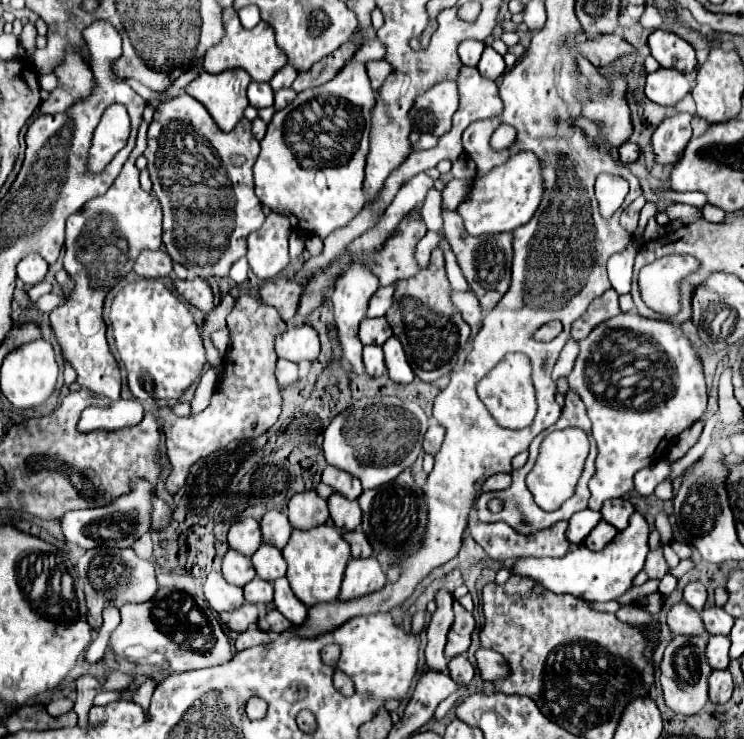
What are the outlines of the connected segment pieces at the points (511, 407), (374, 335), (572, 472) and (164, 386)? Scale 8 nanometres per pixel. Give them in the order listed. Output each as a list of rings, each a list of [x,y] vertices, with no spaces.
[[[507,354],[505,360],[501,360],[501,364],[497,364],[477,386],[479,398],[485,402],[487,410],[499,424],[507,428],[525,428],[533,422],[537,402],[531,374],[530,360],[525,360],[523,354]]]
[[[365,318],[359,328],[359,340],[363,344],[385,344],[393,336],[391,326],[385,318]]]
[[[581,428],[555,430],[545,436],[539,448],[535,468],[527,476],[527,488],[535,496],[535,502],[541,510],[557,510],[573,494],[573,488],[583,472],[587,454],[589,454],[589,440]]]
[[[135,280],[125,284],[109,314],[113,338],[127,370],[129,390],[137,400],[177,400],[195,386],[207,368],[207,352],[199,326],[185,302],[161,280]]]

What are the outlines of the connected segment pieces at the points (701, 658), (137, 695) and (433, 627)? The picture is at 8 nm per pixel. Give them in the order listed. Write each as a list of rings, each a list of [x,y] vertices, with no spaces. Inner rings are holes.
[[[707,634],[699,636],[675,636],[669,646],[665,648],[663,660],[661,660],[661,688],[663,688],[663,698],[669,710],[681,716],[693,716],[697,714],[709,700],[707,696],[707,678],[711,674],[711,666],[705,656],[705,646],[707,646]]]
[[[147,678],[137,690],[131,692],[131,700],[135,700],[137,704],[141,704],[143,708],[147,708],[150,704],[151,694],[153,694],[155,686],[157,686],[157,682],[153,678]]]
[[[441,588],[435,596],[437,612],[433,614],[433,620],[427,628],[427,666],[435,672],[447,672],[447,658],[443,656],[443,648],[447,642],[447,632],[453,624],[453,594],[445,588]]]

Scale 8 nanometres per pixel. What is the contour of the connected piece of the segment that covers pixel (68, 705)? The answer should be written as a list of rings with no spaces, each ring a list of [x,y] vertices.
[[[55,698],[55,700],[51,700],[51,702],[47,704],[47,712],[49,712],[51,716],[61,716],[61,714],[69,712],[71,708],[73,708],[73,702],[71,702],[69,698]]]

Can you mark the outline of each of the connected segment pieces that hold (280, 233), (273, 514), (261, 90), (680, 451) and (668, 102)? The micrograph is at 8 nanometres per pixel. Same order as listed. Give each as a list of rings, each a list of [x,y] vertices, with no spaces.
[[[271,212],[265,218],[263,226],[249,234],[247,260],[257,278],[271,280],[287,266],[289,234],[291,234],[289,220],[277,212]]]
[[[269,510],[263,520],[261,520],[261,532],[263,532],[263,540],[267,544],[273,544],[275,548],[283,550],[285,544],[289,542],[291,536],[291,524],[287,514],[279,512],[279,510]]]
[[[251,82],[249,90],[249,104],[255,108],[265,108],[265,106],[273,106],[273,90],[269,84],[259,84],[259,82]]]
[[[697,420],[691,428],[687,428],[687,430],[677,438],[677,442],[675,442],[675,446],[669,450],[667,458],[669,458],[671,462],[677,460],[677,458],[681,458],[693,444],[697,444],[697,440],[699,440],[699,436],[701,436],[704,426],[705,422],[703,422],[703,420]]]
[[[659,68],[647,74],[645,94],[651,102],[661,106],[675,106],[679,100],[689,94],[691,84],[679,70],[673,68]]]

